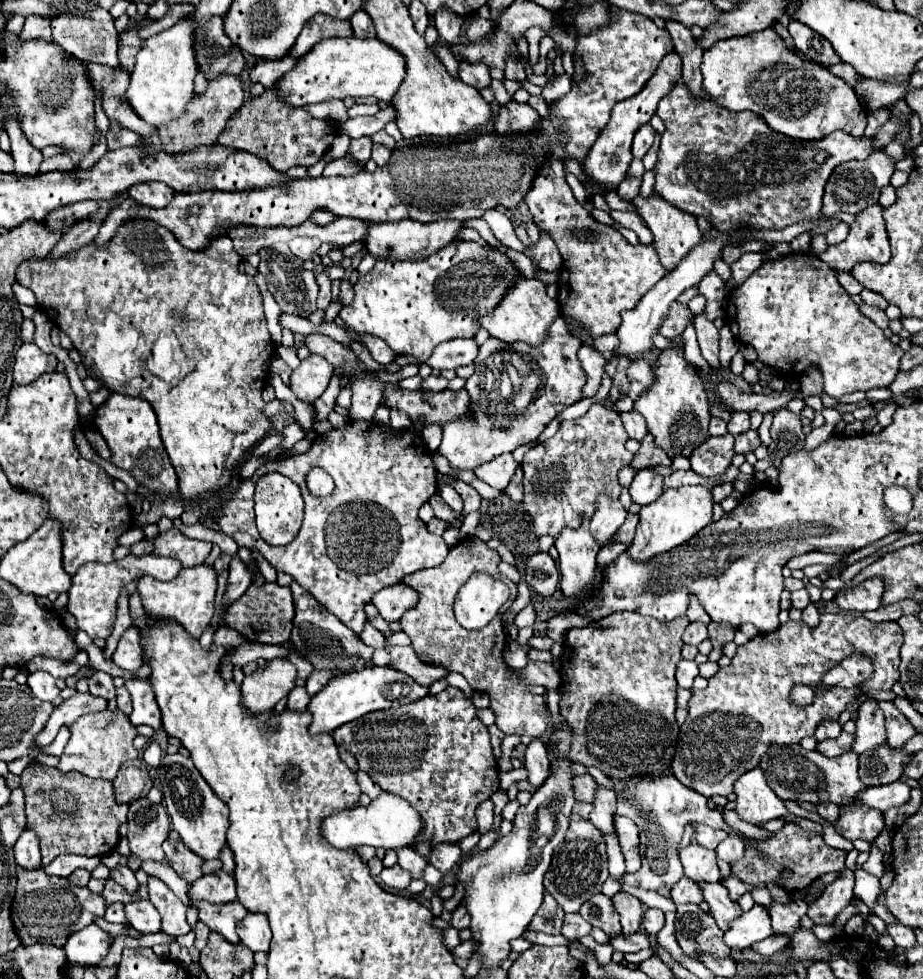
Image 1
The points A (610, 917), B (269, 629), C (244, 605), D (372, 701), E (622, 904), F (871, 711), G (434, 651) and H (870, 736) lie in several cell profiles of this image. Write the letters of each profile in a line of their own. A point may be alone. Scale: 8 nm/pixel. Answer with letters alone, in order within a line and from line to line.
A
B C
D
E
F H
G

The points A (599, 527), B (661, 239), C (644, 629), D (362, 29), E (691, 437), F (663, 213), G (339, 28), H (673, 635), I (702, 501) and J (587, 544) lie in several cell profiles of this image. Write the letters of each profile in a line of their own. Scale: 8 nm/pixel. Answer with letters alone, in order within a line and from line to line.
A
B F
C H
D
E
G
I
J

